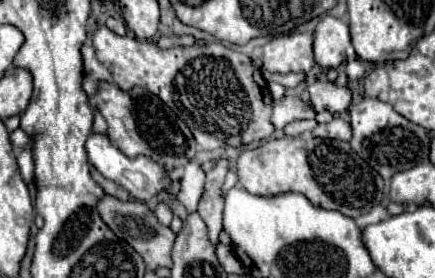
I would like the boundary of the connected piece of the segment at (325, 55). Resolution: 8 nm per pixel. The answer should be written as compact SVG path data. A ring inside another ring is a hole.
M324 16L314 30L314 58L322 68L338 68L350 46L348 24L334 16Z

